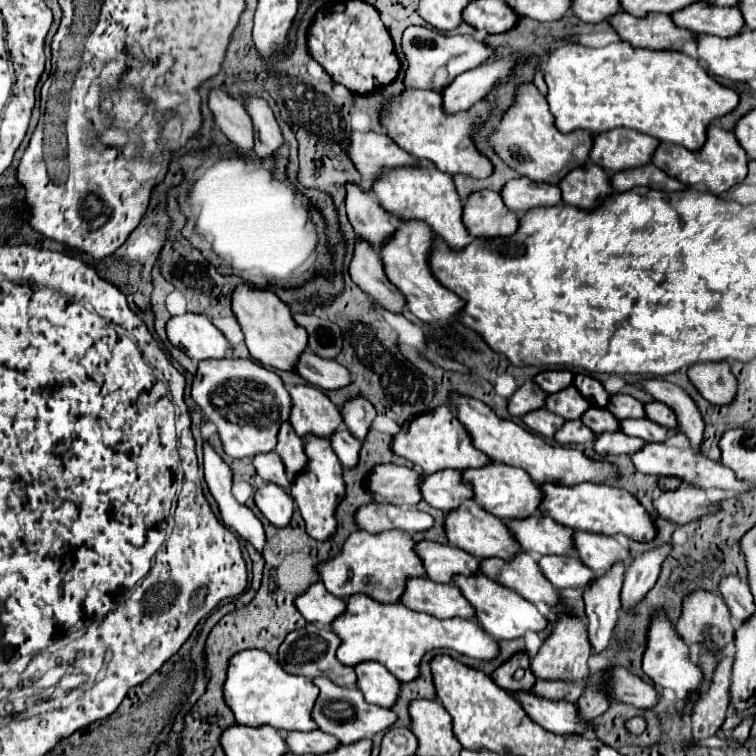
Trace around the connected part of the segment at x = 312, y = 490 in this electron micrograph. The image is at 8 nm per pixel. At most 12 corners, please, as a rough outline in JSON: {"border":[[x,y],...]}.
{"border":[[305,435],[307,465],[291,495],[307,533],[335,531],[345,495],[343,467],[329,439]]}

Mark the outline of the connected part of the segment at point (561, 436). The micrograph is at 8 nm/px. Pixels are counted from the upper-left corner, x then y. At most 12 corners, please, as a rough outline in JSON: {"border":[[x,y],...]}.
{"border":[[579,419],[565,421],[555,441],[591,443],[595,433]]}

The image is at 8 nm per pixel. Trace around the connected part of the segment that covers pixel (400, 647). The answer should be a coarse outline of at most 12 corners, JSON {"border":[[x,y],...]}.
{"border":[[345,599],[331,623],[337,659],[373,659],[399,681],[429,649],[493,659],[497,639],[475,619],[437,619]]}

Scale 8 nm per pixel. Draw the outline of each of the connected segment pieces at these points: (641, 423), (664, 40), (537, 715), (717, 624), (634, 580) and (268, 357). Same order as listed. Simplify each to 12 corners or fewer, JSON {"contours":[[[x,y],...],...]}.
{"contours":[[[649,419],[619,421],[621,433],[663,441],[669,433]],[[665,13],[609,15],[607,23],[633,47],[679,49],[695,35]],[[533,691],[511,693],[543,729],[583,733],[577,707]],[[699,589],[683,599],[675,631],[723,651],[735,629],[721,595]],[[659,545],[627,563],[621,589],[629,609],[655,585],[671,545]],[[241,283],[231,311],[253,359],[295,367],[307,331],[271,289]]]}

